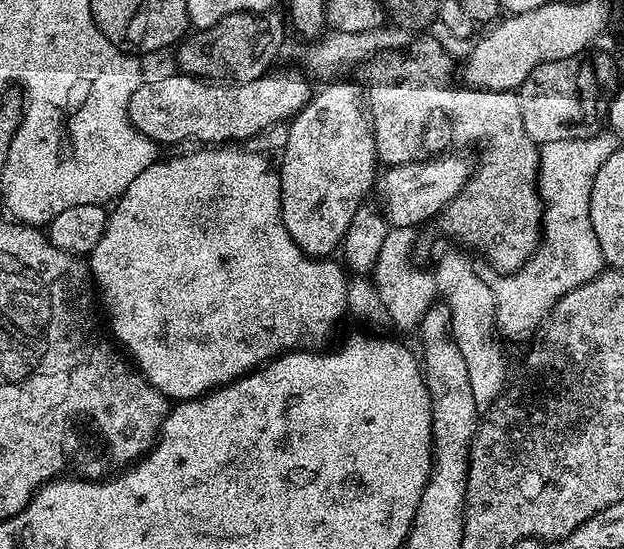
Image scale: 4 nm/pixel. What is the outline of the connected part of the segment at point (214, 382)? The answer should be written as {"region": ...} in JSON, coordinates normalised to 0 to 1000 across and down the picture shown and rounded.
{"region":[[[338,264],[338,266],[333,266],[333,268],[332,268],[332,270],[330,270],[330,271],[306,271],[306,273],[301,273],[301,275],[306,275],[306,277],[303,277],[303,279],[301,279],[301,282],[293,282],[293,284],[290,284],[290,286],[288,286],[288,290],[261,290],[261,291],[258,291],[258,293],[256,293],[256,297],[255,297],[255,291],[253,291],[253,293],[245,293],[245,295],[242,295],[242,299],[240,299],[240,301],[239,301],[239,308],[232,308],[232,315],[220,315],[220,322],[213,322],[213,337],[207,337],[207,344],[200,344],[200,352],[199,352],[199,353],[197,353],[197,355],[192,355],[192,357],[191,357],[191,361],[189,361],[189,362],[186,362],[186,364],[183,364],[183,370],[181,370],[181,375],[179,375],[179,377],[178,377],[178,379],[176,379],[176,384],[175,384],[175,390],[173,390],[173,395],[171,395],[171,415],[170,415],[170,417],[168,417],[168,424],[167,424],[167,426],[165,426],[165,430],[163,430],[163,432],[162,432],[162,439],[155,439],[155,454],[149,454],[149,455],[147,455],[147,457],[146,457],[146,463],[144,463],[144,466],[143,466],[143,485],[144,485],[144,488],[146,488],[146,505],[147,505],[147,510],[149,510],[149,515],[151,515],[151,521],[152,521],[152,523],[154,523],[154,525],[157,525],[157,528],[159,528],[159,530],[160,530],[160,532],[162,532],[162,559],[163,559],[163,552],[165,552],[165,559],[167,559],[167,563],[168,563],[168,565],[171,565],[171,581],[173,581],[173,585],[175,585],[175,587],[178,587],[178,603],[179,603],[179,605],[178,605],[178,603],[176,603],[176,608],[178,608],[178,610],[179,610],[179,612],[181,612],[181,617],[183,617],[183,623],[184,623],[184,625],[186,625],[186,627],[189,627],[189,630],[191,630],[191,632],[192,632],[192,634],[196,634],[196,638],[197,638],[197,639],[199,639],[199,641],[202,641],[202,645],[204,645],[204,647],[205,647],[205,648],[208,648],[208,652],[210,652],[210,654],[212,654],[212,656],[213,656],[213,661],[215,661],[215,667],[216,667],[216,668],[218,668],[218,670],[220,670],[220,674],[221,674],[221,676],[223,676],[223,678],[224,678],[224,679],[228,679],[228,681],[229,681],[229,683],[231,683],[231,685],[232,685],[232,689],[236,689],[236,692],[237,692],[237,694],[239,694],[239,701],[245,701],[245,703],[247,703],[247,705],[248,705],[248,707],[250,707],[250,709],[253,709],[253,710],[255,710],[255,712],[256,712],[256,716],[258,716],[258,718],[260,718],[260,719],[264,719],[264,721],[268,721],[268,725],[269,725],[269,729],[274,729],[274,730],[292,730],[292,729],[296,729],[296,727],[317,727],[317,725],[319,725],[319,721],[322,721],[322,719],[330,719],[330,718],[332,718],[332,714],[333,714],[333,712],[341,712],[341,710],[345,710],[345,707],[346,707],[346,705],[357,705],[357,703],[359,703],[359,701],[361,701],[361,699],[362,699],[362,698],[375,698],[375,696],[377,696],[377,692],[378,692],[378,690],[385,690],[385,687],[386,687],[386,685],[389,685],[389,683],[399,683],[399,681],[402,681],[402,678],[404,678],[404,676],[407,676],[407,674],[410,674],[410,672],[413,672],[413,670],[417,670],[417,668],[420,668],[420,667],[421,667],[421,663],[423,663],[423,661],[433,661],[433,659],[434,659],[434,656],[438,656],[438,654],[442,654],[442,650],[446,650],[446,647],[462,647],[462,645],[463,645],[463,641],[465,641],[465,639],[478,639],[478,638],[481,638],[481,634],[484,634],[484,632],[486,632],[486,630],[487,630],[487,628],[518,628],[518,627],[522,627],[522,625],[518,625],[518,623],[521,623],[521,621],[522,621],[522,617],[524,617],[524,616],[527,616],[527,614],[529,614],[529,610],[530,610],[530,608],[534,608],[534,607],[535,607],[535,603],[537,603],[537,594],[540,594],[540,592],[542,592],[542,588],[543,588],[543,587],[546,587],[546,585],[548,585],[548,581],[553,581],[553,576],[554,576],[554,574],[556,574],[556,519],[558,519],[558,514],[559,514],[559,501],[558,501],[558,495],[556,495],[556,494],[554,494],[554,492],[551,492],[551,488],[550,488],[550,486],[548,486],[548,485],[545,485],[545,481],[543,481],[543,479],[542,479],[542,483],[543,483],[543,486],[545,486],[545,488],[543,488],[543,486],[542,486],[542,483],[540,483],[540,481],[537,481],[537,479],[535,479],[535,477],[537,477],[537,475],[538,475],[538,474],[537,474],[537,472],[535,472],[535,470],[530,470],[530,468],[526,468],[526,470],[522,470],[522,472],[502,472],[502,470],[498,470],[498,466],[497,466],[497,464],[490,464],[490,461],[487,461],[487,459],[486,459],[486,457],[484,457],[484,455],[482,455],[482,452],[481,452],[481,450],[478,450],[478,448],[476,448],[476,446],[474,446],[474,444],[473,444],[473,441],[471,441],[471,439],[470,439],[470,432],[463,432],[463,417],[457,417],[457,403],[455,403],[455,401],[454,401],[454,390],[452,390],[452,388],[450,388],[450,337],[449,337],[449,335],[447,335],[447,313],[446,313],[446,310],[444,310],[444,304],[442,304],[442,299],[441,299],[441,297],[439,297],[439,295],[438,295],[438,297],[436,297],[436,299],[434,299],[434,297],[433,297],[433,293],[431,293],[431,291],[428,291],[428,290],[426,290],[426,286],[425,286],[425,284],[421,284],[421,282],[413,282],[413,279],[412,279],[412,277],[409,277],[409,275],[370,275],[370,273],[377,273],[377,271],[365,271],[365,270],[364,270],[364,268],[362,268],[362,266],[357,266],[357,264]]]}

